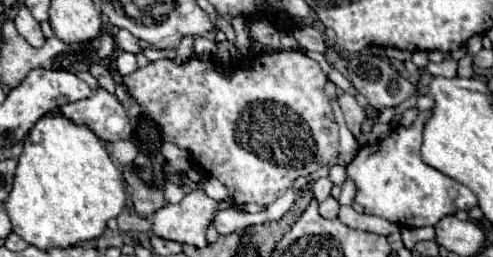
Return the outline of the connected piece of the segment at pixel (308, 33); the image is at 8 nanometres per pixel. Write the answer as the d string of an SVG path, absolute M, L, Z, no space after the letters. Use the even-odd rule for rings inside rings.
M302 25L302 27L296 27L294 29L294 37L296 41L306 47L308 51L314 51L314 53L326 53L326 43L324 43L324 35L308 25Z

